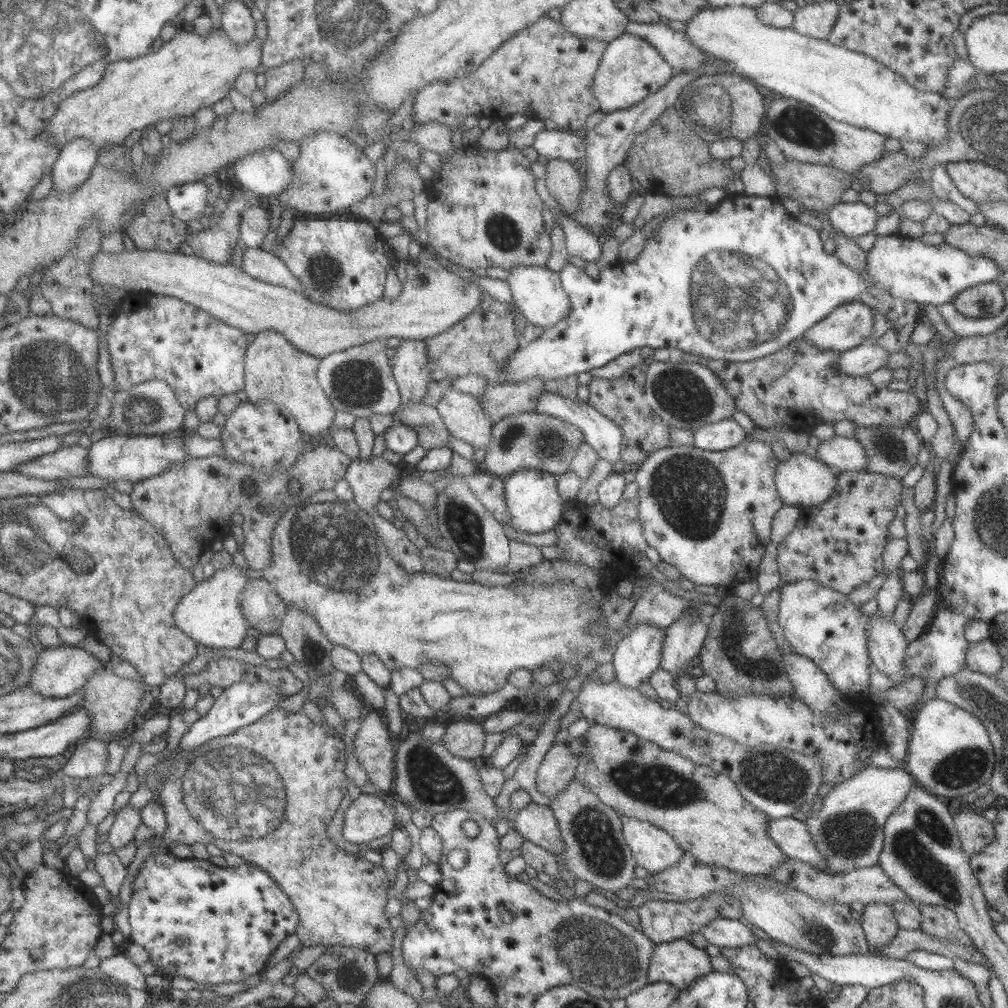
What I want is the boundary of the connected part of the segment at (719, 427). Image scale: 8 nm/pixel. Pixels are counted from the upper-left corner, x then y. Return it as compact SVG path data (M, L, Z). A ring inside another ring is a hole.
M733 419L719 420L697 428L694 433L694 447L706 451L721 451L737 446L747 432Z

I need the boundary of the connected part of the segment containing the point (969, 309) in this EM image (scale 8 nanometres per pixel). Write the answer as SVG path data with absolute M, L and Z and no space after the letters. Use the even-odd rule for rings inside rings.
M996 281L979 283L958 292L951 300L957 313L967 318L989 318L1003 310L1005 300Z

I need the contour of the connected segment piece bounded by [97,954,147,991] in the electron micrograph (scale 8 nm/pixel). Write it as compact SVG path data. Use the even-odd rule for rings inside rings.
M113 954L100 960L97 969L107 977L112 977L117 983L137 990L147 989L144 982L145 976L141 974L138 966L124 955Z

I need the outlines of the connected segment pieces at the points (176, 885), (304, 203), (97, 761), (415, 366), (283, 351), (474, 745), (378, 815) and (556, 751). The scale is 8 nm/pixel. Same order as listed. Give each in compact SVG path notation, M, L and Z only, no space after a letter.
M170 852L149 855L137 869L133 875L133 887L131 888L130 900L128 902L128 923L130 926L130 938L133 943L138 944L148 952L148 960L153 966L158 968L158 972L165 974L168 978L170 972L174 972L174 976L189 979L195 984L206 984L217 986L225 983L239 983L251 974L261 972L273 957L274 950L278 944L289 934L293 934L297 926L298 916L289 897L277 886L277 883L259 867L243 862L238 867L222 868L212 864L211 862L195 857L178 858Z
M316 132L297 142L300 153L291 163L291 181L277 200L283 208L302 213L340 213L371 194L375 168L363 151L335 132Z
M90 738L75 747L59 774L71 778L85 779L105 774L107 766L107 747L99 738Z
M400 339L389 363L398 386L401 405L422 402L427 384L431 381L426 358L426 344L422 340Z
M263 330L244 352L244 388L249 401L269 401L290 412L298 429L314 440L333 423L335 409L316 379L320 358L299 351L282 334Z
M470 720L455 721L446 728L440 743L453 756L478 762L481 760L484 733L484 728L479 723Z
M360 793L345 811L341 836L347 842L362 846L369 840L389 834L396 822L381 798Z
M554 740L535 773L535 790L549 800L563 792L574 778L577 757L569 750L568 741Z

